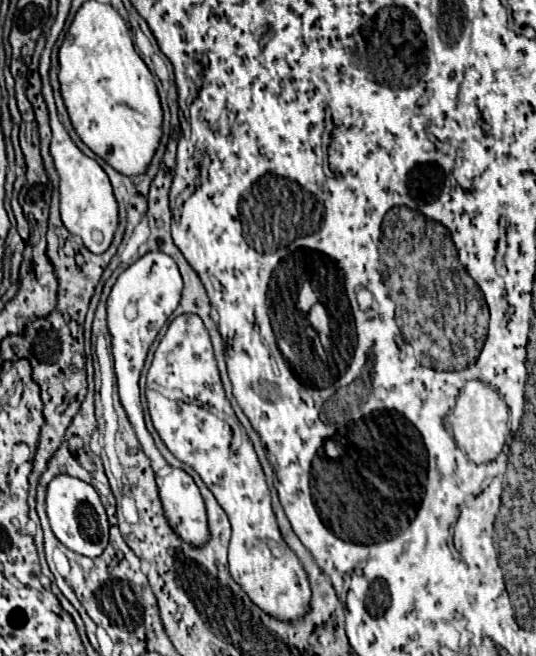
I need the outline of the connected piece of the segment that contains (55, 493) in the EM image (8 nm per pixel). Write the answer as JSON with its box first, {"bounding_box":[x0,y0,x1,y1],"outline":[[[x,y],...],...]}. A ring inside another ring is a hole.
{"bounding_box":[47,474,109,558],"outline":[[[61,474],[51,480],[47,488],[47,516],[55,538],[81,556],[97,558],[109,544],[109,520],[99,494],[93,486],[81,482],[79,478]]]}

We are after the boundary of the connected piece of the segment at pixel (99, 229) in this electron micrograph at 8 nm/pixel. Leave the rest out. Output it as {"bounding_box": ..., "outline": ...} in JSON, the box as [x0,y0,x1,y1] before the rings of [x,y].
{"bounding_box":[43,76,119,254],"outline":[[[45,76],[45,80],[43,80],[43,98],[47,102],[49,116],[51,116],[51,130],[53,130],[51,156],[55,160],[55,168],[59,172],[61,220],[71,234],[77,234],[83,240],[87,250],[91,250],[93,254],[103,254],[111,246],[113,234],[115,234],[117,224],[119,224],[119,208],[117,208],[117,200],[113,196],[111,182],[109,182],[107,174],[103,172],[103,168],[93,158],[85,156],[73,144],[71,136],[67,134],[67,130],[59,122],[53,92],[51,92],[51,86],[49,86],[49,76]]]}

